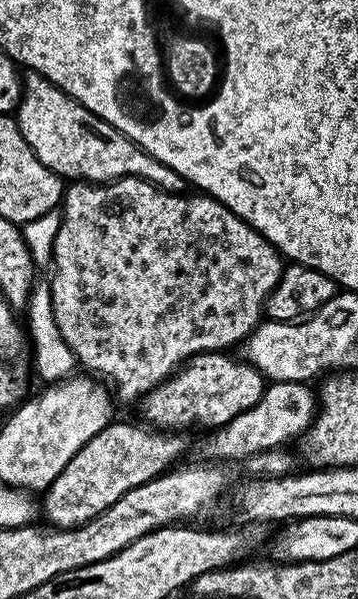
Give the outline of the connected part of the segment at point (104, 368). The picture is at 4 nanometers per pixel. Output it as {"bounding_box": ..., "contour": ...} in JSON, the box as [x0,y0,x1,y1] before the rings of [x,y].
{"bounding_box":[49,177,285,403],"contour":[[[137,177],[114,179],[112,183],[71,181],[66,184],[63,192],[63,220],[61,229],[57,229],[53,256],[55,276],[52,277],[49,288],[51,311],[55,315],[55,324],[61,329],[61,337],[74,353],[78,366],[86,374],[98,377],[104,384],[110,385],[118,402],[119,399],[123,403],[131,403],[134,399],[135,402],[142,400],[144,395],[171,378],[194,355],[201,355],[204,351],[231,349],[234,343],[242,344],[264,318],[267,299],[279,283],[285,266],[285,260],[278,249],[265,236],[253,230],[244,219],[221,205],[221,201],[206,193],[187,194],[166,191]]]}

